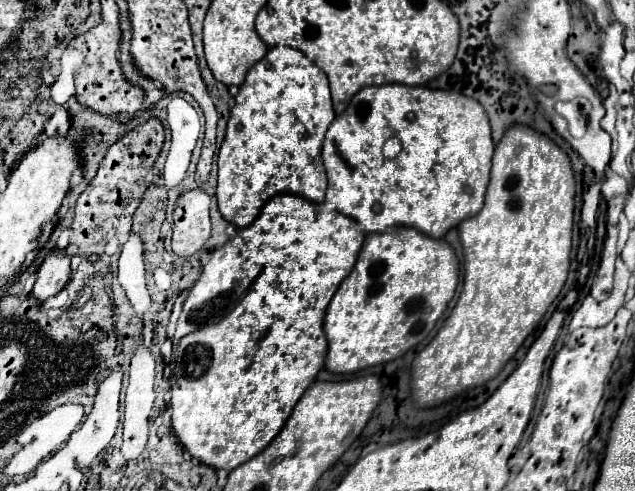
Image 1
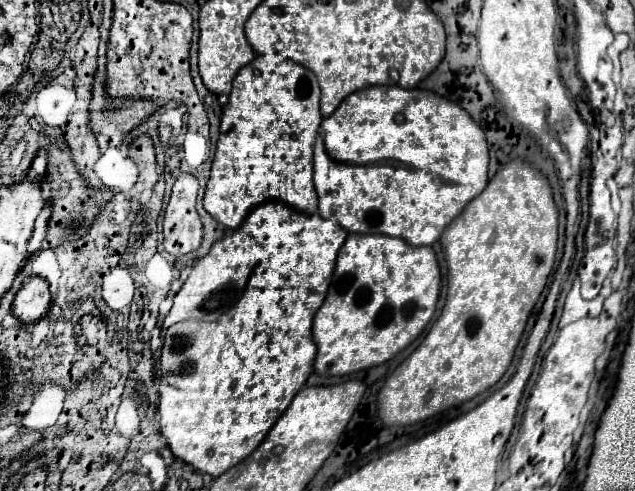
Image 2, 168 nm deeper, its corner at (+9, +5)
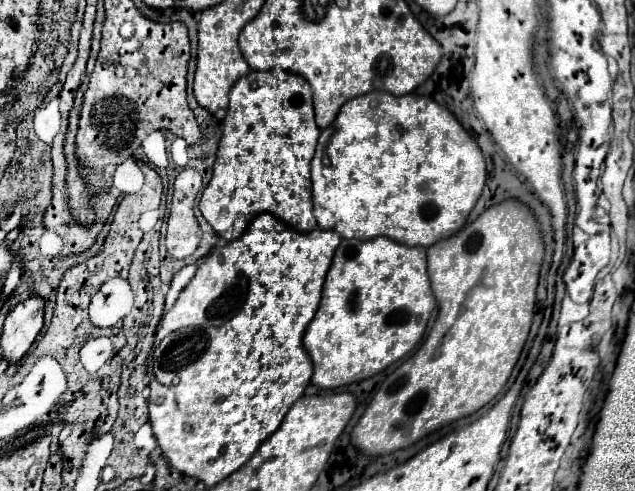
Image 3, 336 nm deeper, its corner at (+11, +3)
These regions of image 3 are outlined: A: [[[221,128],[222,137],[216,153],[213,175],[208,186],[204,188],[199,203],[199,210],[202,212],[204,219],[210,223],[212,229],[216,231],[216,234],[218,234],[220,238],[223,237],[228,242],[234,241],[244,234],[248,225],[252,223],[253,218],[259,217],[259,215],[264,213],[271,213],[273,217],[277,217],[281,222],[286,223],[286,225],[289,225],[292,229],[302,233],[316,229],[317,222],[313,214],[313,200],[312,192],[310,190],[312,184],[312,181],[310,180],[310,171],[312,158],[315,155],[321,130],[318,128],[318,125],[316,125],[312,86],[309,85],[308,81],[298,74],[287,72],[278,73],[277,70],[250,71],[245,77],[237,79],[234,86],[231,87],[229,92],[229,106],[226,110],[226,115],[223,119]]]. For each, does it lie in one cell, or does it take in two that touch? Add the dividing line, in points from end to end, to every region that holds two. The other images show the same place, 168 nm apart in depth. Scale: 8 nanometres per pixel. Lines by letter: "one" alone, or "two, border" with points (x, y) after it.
A: one

